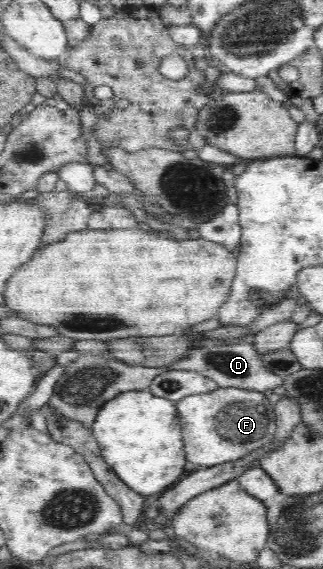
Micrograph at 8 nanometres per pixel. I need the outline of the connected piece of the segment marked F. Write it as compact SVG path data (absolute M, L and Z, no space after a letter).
M217 387L209 393L197 393L183 397L175 402L182 427L184 452L188 463L195 463L199 467L211 467L217 463L240 460L244 455L262 448L268 444L276 432L276 415L274 405L267 400L263 392L235 387Z

